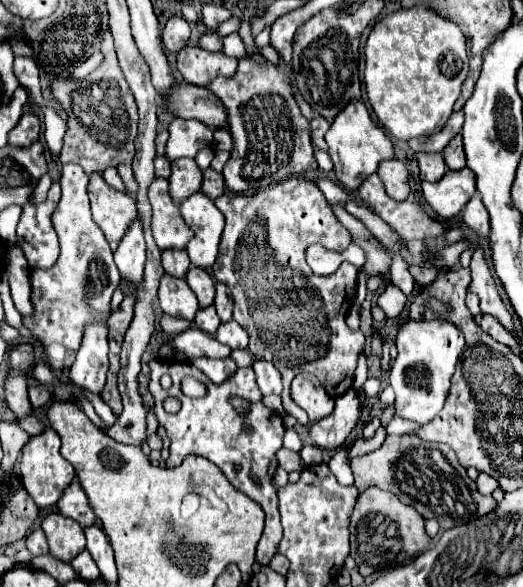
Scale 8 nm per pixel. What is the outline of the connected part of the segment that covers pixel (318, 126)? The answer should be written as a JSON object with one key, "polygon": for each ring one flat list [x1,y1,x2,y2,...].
{"polygon":[[316,114,314,120,312,120,312,124,310,124,310,128,312,128,312,142,314,142,318,148,326,150,328,146,326,146,326,142,324,142,324,134,326,134,326,130,330,128,330,122,328,122,326,118,322,118,320,114]]}

